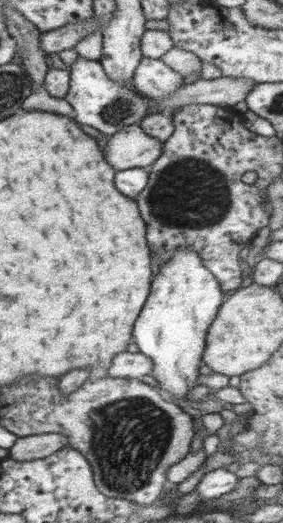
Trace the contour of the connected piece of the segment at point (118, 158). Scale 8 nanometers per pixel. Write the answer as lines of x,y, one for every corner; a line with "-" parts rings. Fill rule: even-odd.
133,124
109,136
103,149
108,164
122,171
154,164
162,154
163,143
148,136
139,124

